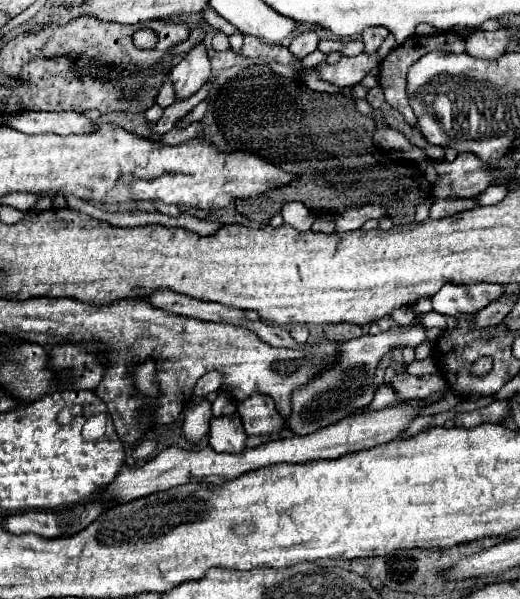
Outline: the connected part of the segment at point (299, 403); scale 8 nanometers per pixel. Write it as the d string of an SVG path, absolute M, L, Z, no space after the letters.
M415 321L413 325L405 325L405 327L397 325L389 331L381 331L379 335L363 335L359 339L343 343L339 347L339 363L333 369L323 371L317 379L313 379L313 383L293 393L291 399L293 415L287 419L287 427L293 429L295 435L309 435L339 421L341 417L345 417L347 413L359 407L367 407L375 395L373 377L379 359L391 349L403 349L403 347L415 349L423 341L427 341L427 327L421 327Z

